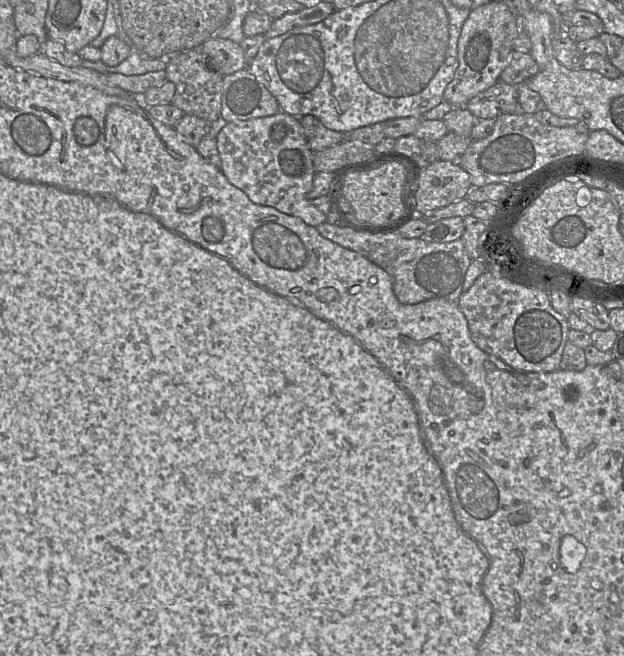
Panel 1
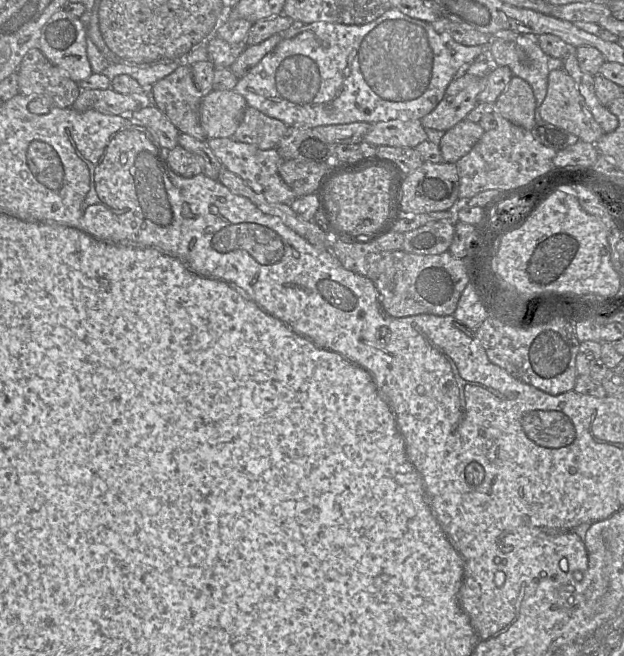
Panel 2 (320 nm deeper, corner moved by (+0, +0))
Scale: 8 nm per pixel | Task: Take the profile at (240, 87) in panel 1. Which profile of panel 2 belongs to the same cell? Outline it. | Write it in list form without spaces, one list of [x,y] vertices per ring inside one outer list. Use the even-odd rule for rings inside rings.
[[[248,106],[231,138],[267,150],[276,148],[288,126],[258,109]]]

